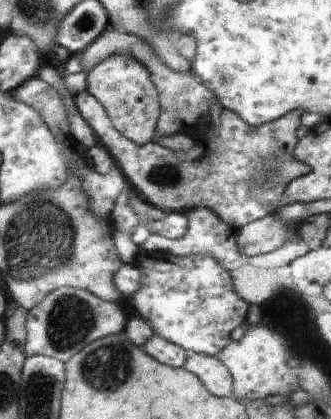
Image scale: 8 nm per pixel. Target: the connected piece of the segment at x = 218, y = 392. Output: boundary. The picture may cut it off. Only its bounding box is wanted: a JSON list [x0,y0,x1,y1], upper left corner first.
[185,353,233,398]

